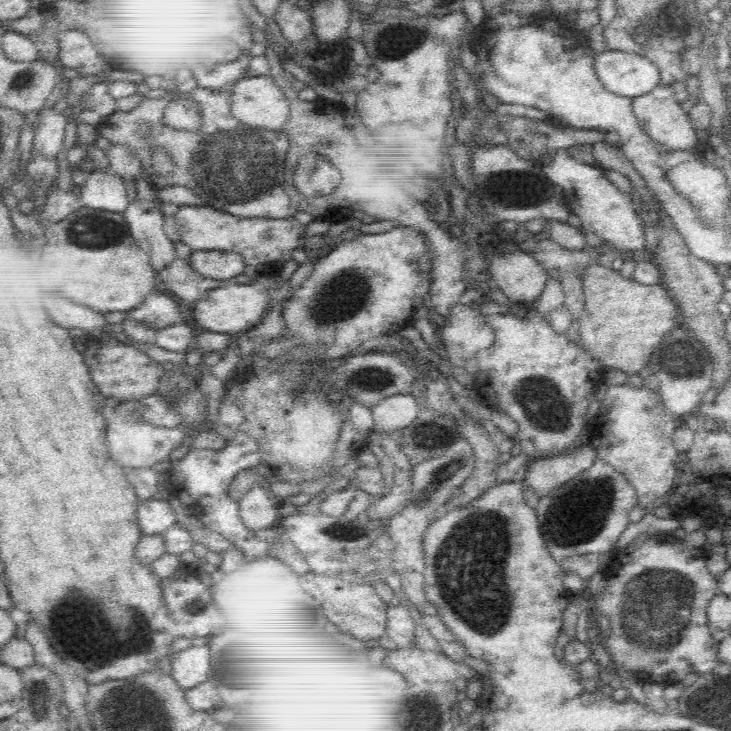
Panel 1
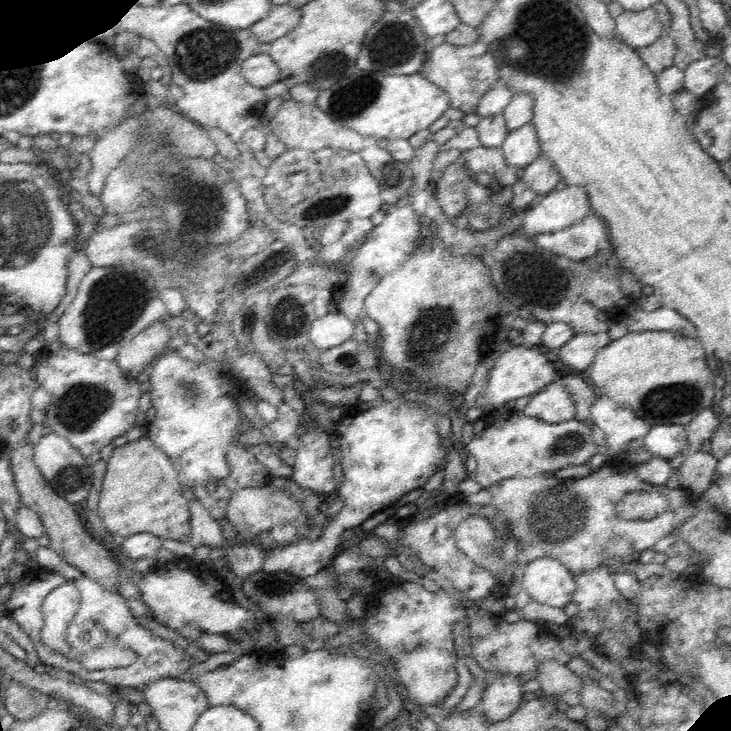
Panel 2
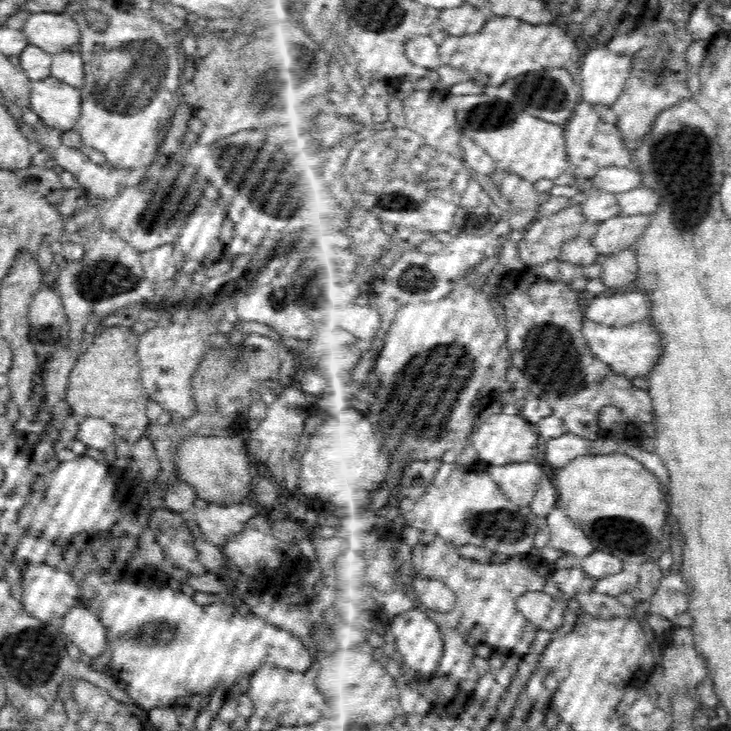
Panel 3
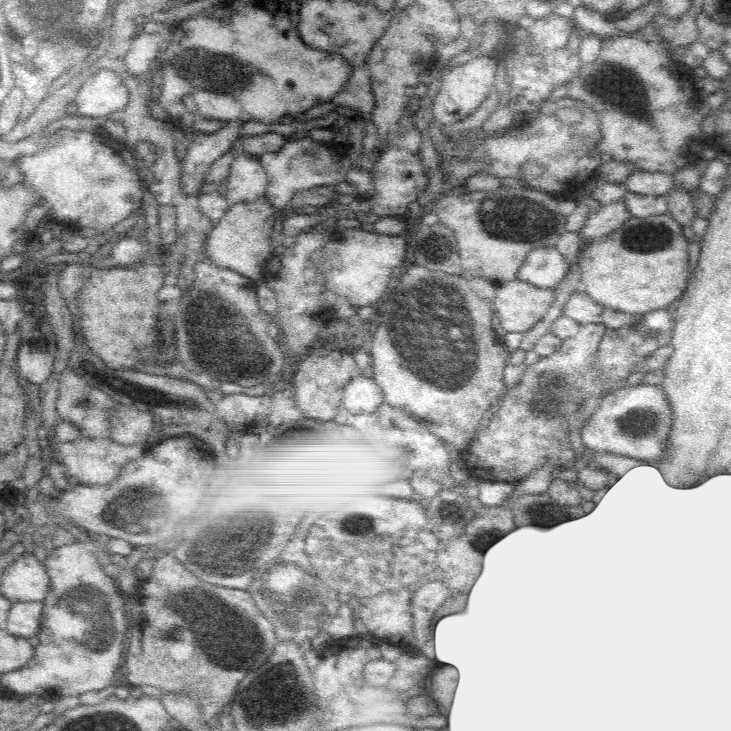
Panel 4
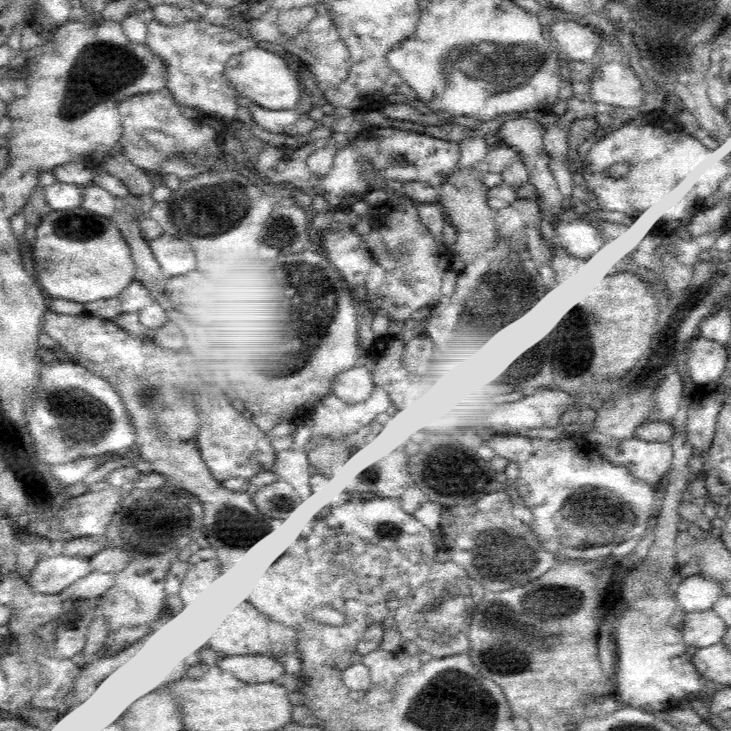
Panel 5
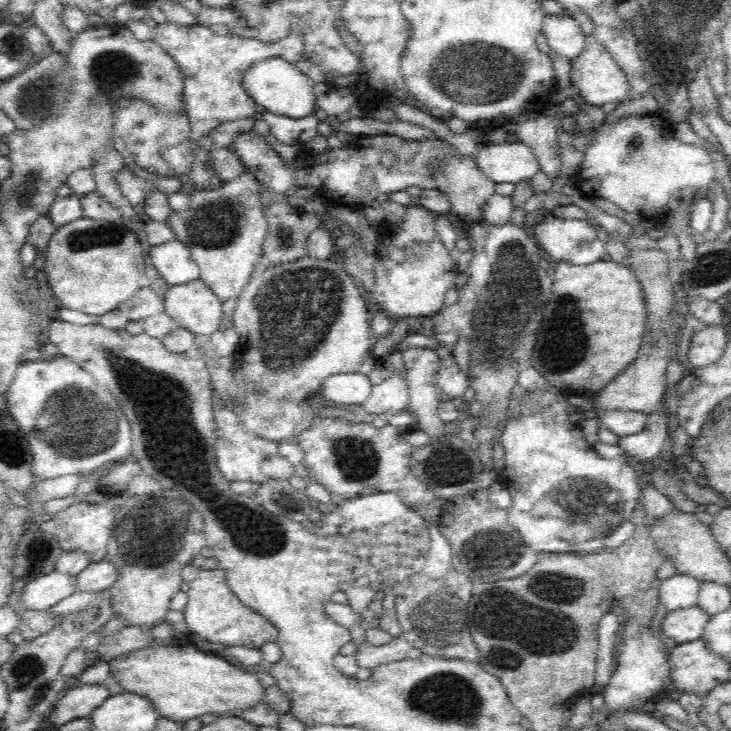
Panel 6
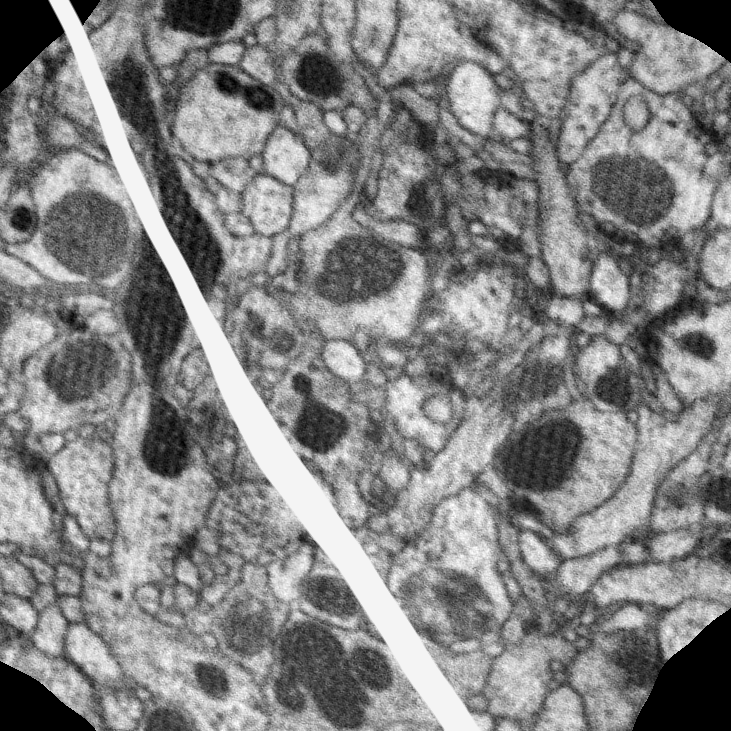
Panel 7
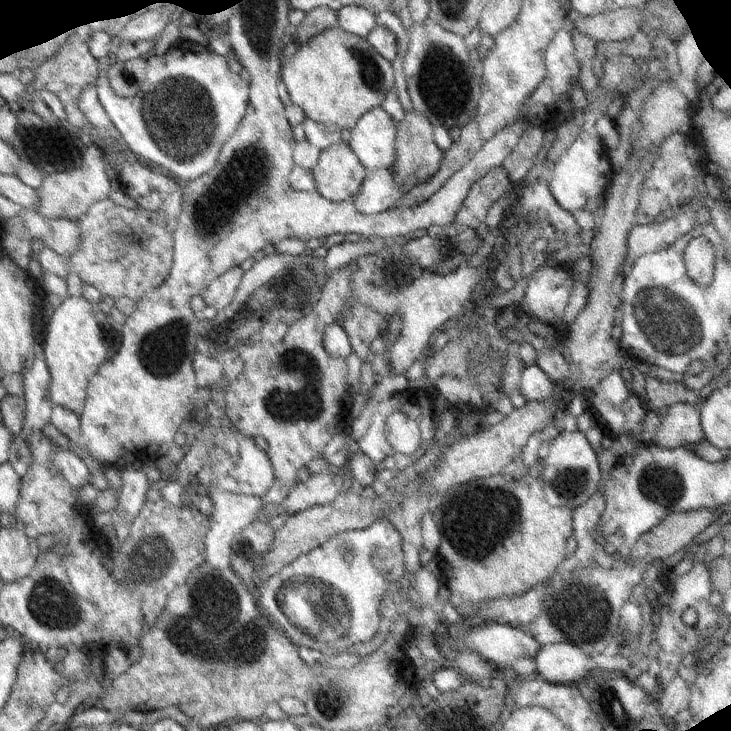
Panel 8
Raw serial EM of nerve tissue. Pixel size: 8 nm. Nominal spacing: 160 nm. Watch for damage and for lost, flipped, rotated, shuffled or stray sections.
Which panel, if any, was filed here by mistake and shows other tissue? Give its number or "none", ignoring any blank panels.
none

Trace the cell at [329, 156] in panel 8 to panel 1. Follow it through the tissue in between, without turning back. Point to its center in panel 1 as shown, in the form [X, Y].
[236, 308]

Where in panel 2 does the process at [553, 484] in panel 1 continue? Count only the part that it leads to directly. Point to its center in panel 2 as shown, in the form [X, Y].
[134, 358]

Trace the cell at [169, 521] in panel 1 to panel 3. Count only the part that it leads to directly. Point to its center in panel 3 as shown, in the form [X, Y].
[618, 232]

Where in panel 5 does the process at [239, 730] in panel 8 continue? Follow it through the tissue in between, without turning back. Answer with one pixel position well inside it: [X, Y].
[701, 629]

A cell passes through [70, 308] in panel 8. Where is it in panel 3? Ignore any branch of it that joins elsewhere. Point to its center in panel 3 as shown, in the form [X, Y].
[528, 147]

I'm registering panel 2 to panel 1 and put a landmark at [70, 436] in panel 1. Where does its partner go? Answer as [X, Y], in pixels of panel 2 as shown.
[622, 203]

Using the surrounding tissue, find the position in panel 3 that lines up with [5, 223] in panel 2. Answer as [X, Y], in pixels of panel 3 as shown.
[118, 76]

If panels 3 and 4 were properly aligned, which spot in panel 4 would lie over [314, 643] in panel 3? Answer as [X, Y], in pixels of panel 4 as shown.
[358, 91]

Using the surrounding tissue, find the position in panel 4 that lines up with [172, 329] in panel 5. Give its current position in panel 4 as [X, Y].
[551, 337]

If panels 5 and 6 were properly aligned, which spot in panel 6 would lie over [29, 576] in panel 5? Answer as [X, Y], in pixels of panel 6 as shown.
[38, 586]

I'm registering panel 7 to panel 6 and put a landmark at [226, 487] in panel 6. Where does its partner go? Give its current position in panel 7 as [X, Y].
[169, 384]

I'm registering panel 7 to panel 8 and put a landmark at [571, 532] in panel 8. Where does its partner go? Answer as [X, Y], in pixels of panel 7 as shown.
[632, 420]

